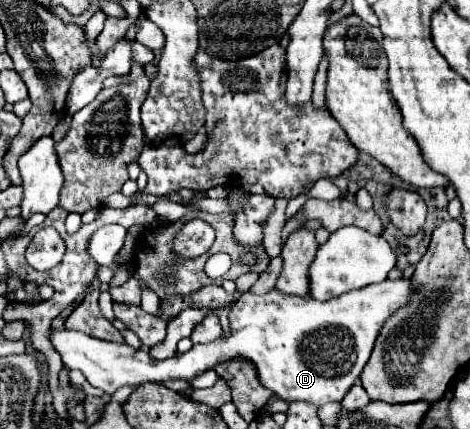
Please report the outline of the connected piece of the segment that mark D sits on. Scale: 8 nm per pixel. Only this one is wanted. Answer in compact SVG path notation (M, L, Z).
M383 280L327 302L291 296L277 288L263 296L245 292L231 306L229 336L195 344L189 352L167 360L151 360L147 352L135 350L125 342L99 340L81 332L55 332L51 334L51 344L67 368L81 370L95 388L107 394L113 394L121 386L139 386L145 382L193 380L205 370L217 368L217 364L243 358L255 366L261 386L271 390L277 398L287 404L309 402L321 408L329 402L341 402L347 390L359 380L381 326L409 300L409 294L409 280Z

